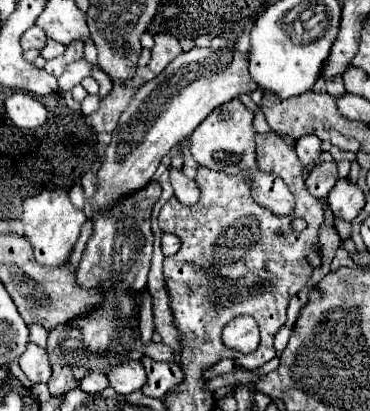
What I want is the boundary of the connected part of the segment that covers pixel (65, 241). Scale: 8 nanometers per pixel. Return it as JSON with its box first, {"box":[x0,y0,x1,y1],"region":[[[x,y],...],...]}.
{"box":[21,190,85,266],"region":[[[53,190],[53,192],[41,192],[39,196],[25,198],[21,222],[25,228],[25,238],[33,246],[35,260],[41,266],[63,266],[69,262],[73,246],[77,244],[81,226],[85,222],[85,214],[71,204],[69,194],[65,190]]]}

